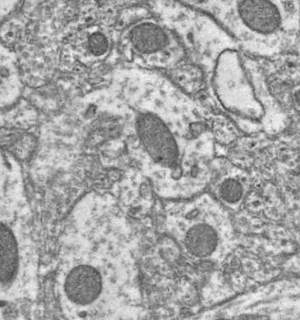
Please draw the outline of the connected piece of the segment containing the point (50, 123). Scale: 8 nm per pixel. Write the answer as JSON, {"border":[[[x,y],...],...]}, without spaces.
{"border":[[[121,61],[112,67],[112,79],[107,86],[85,89],[58,112],[43,116],[35,129],[35,152],[25,164],[27,179],[42,190],[57,174],[71,170],[84,154],[92,125],[100,118],[111,118],[119,124],[119,135],[125,143],[132,165],[138,167],[149,179],[156,198],[162,201],[192,199],[206,191],[211,181],[210,162],[215,157],[215,138],[212,132],[215,113],[214,102],[204,89],[196,94],[187,94],[162,70]]]}

